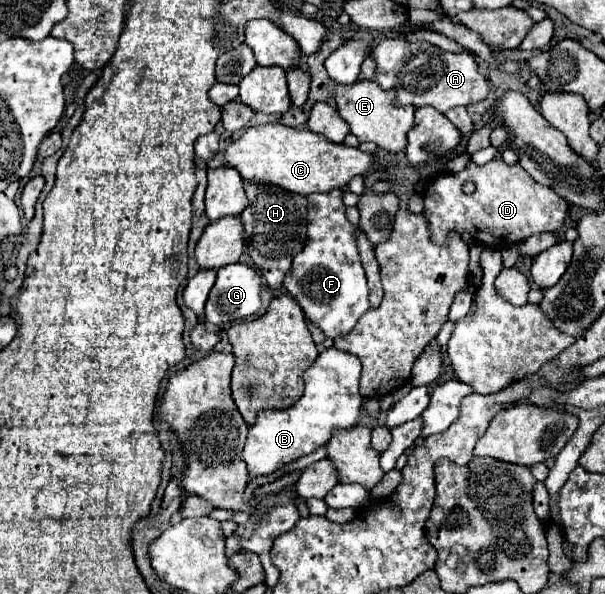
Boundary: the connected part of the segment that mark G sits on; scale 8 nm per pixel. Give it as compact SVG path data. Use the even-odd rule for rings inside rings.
M245 263L225 265L217 271L217 281L209 293L209 299L205 305L205 321L213 325L221 325L221 323L231 323L243 317L251 317L261 307L259 295L261 295L261 275L253 267Z

